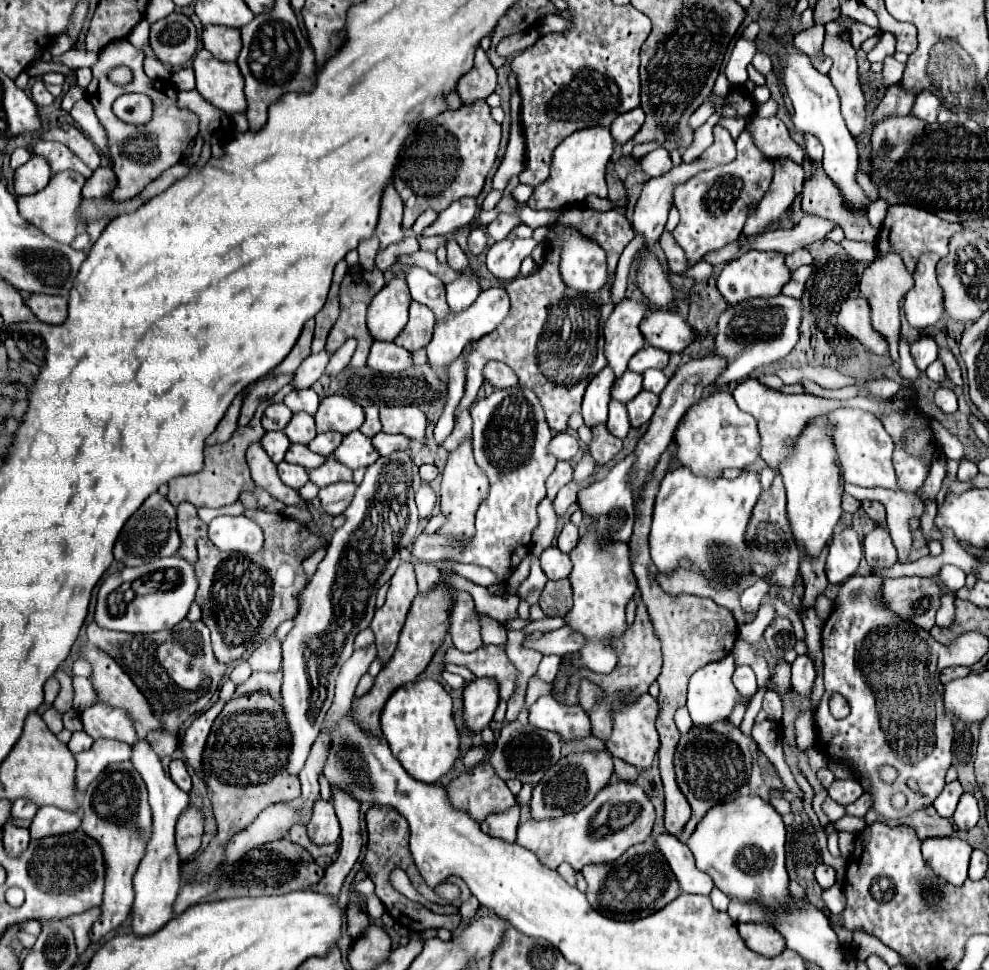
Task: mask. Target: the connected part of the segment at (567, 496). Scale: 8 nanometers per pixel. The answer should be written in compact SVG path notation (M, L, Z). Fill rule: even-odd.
M574 480L560 489L553 501L553 507L558 516L565 514L568 508L577 502L577 494L579 491L580 487Z

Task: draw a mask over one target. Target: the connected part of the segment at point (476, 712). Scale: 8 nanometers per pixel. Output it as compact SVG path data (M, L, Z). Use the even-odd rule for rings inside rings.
M481 677L471 681L463 689L463 717L471 731L479 733L489 721L499 705L499 685L491 677Z

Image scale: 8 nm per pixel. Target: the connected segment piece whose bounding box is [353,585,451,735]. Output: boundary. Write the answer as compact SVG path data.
M445 585L433 589L427 595L415 597L393 657L381 669L381 673L375 677L373 689L353 703L353 713L355 713L355 717L357 717L357 721L361 723L363 729L373 731L375 735L381 735L381 711L383 711L387 699L393 695L395 689L399 689L407 681L415 681L417 675L421 675L425 671L427 663L431 661L433 653L441 647L443 637L449 629L449 609L451 609L451 593L447 591Z

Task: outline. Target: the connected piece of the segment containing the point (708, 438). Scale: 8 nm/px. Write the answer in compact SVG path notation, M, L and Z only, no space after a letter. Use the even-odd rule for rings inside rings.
M717 391L699 399L681 419L675 431L675 457L695 475L715 479L727 467L745 469L759 457L759 431L753 415L741 411L727 391Z

